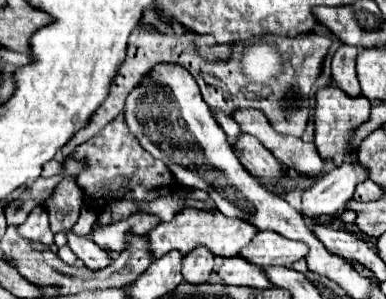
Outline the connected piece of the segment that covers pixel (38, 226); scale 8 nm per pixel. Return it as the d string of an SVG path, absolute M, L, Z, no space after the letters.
M36 207L28 219L18 227L18 233L26 239L38 239L44 245L52 245L52 231L48 227L48 213L44 207Z

